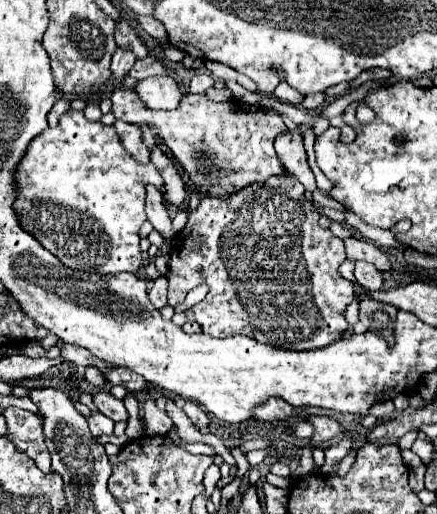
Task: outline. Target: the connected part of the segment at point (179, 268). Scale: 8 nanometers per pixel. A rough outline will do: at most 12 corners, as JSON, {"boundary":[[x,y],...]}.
{"boundary":[[291,174],[203,196],[169,302],[218,337],[349,330],[343,240]]}

